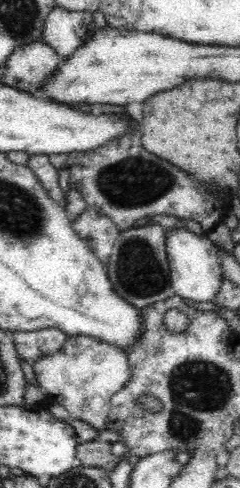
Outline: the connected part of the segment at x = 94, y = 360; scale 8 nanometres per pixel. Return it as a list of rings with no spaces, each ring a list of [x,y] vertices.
[[[92,336],[69,337],[57,352],[36,358],[32,368],[38,386],[53,398],[53,403],[65,407],[71,416],[88,422],[98,432],[107,426],[111,396],[131,377],[126,351]]]

